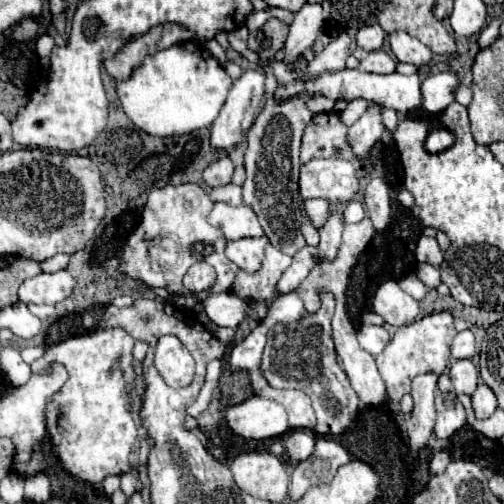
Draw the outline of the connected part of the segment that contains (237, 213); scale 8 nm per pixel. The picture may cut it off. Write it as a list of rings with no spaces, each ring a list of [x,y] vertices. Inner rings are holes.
[[[214,203],[210,215],[210,225],[222,229],[226,239],[242,239],[242,237],[262,237],[264,231],[254,215],[254,211],[246,205],[232,207],[228,203]]]

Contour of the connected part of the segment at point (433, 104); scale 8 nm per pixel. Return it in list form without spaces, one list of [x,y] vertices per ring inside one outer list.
[[[452,73],[428,75],[420,83],[422,103],[418,111],[422,111],[424,115],[438,115],[440,111],[444,111],[444,107],[448,107],[448,103],[454,101],[454,91],[458,89],[458,85],[460,79]]]

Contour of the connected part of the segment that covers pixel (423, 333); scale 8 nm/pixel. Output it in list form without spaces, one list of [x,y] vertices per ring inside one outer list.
[[[448,311],[430,313],[426,317],[416,319],[414,323],[398,327],[394,337],[386,345],[386,349],[376,357],[378,371],[386,383],[386,389],[392,401],[400,401],[406,393],[410,393],[412,377],[424,373],[422,369],[436,369],[436,375],[438,377],[442,375],[450,359],[450,343],[454,335],[456,335],[454,317]]]

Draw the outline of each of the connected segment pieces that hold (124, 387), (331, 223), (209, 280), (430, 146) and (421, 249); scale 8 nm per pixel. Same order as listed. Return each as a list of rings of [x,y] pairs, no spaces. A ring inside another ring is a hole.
[[[120,327],[94,329],[86,335],[68,337],[56,345],[52,345],[38,361],[32,363],[32,371],[40,373],[48,363],[58,361],[68,369],[68,381],[46,401],[46,431],[52,441],[52,453],[60,459],[62,467],[72,475],[80,477],[88,483],[100,483],[108,475],[122,475],[130,469],[128,455],[136,443],[136,423],[130,407],[130,389],[136,381],[134,373],[134,357],[132,347],[136,339],[132,339]]]
[[[332,213],[326,221],[326,225],[318,229],[319,243],[324,243],[324,261],[334,261],[338,247],[340,247],[342,229],[344,229],[344,221],[342,221],[340,213]]]
[[[196,263],[188,269],[184,283],[186,287],[190,287],[190,291],[202,291],[202,289],[210,289],[216,281],[216,271],[208,265],[208,263]],[[202,287],[202,289],[198,289]]]
[[[438,127],[438,129],[430,131],[430,135],[426,139],[426,149],[430,153],[440,153],[440,151],[448,149],[452,143],[454,143],[452,133],[448,129],[444,129],[444,127]]]
[[[422,235],[416,243],[416,259],[422,261],[422,263],[432,263],[434,267],[440,267],[440,263],[444,261],[444,253],[438,247],[434,237]]]

